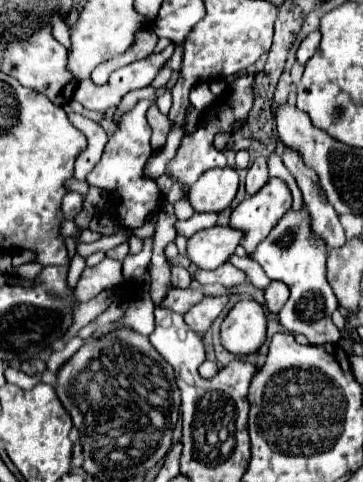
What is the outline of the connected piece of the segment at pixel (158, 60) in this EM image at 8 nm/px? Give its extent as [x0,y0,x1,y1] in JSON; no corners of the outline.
[72,44,174,111]

